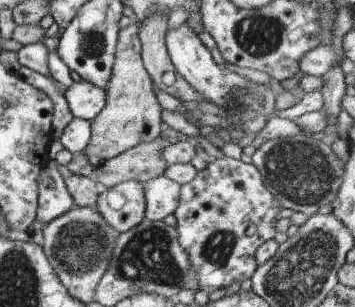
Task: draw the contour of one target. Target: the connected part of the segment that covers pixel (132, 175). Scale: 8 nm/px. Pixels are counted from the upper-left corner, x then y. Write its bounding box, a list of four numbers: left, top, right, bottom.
[92,134,172,189]

